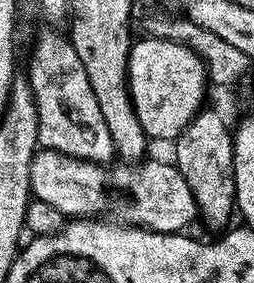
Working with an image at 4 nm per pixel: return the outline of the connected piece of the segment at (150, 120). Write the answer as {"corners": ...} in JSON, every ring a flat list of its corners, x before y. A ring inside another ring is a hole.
{"corners":[[144,35,141,41,140,38,133,40,132,50,128,56,128,94,132,96,138,123,142,123,145,135,153,142,175,142,178,134,196,118,205,104,204,88,209,88,209,85,208,73,204,70,204,60,190,47,151,35]]}

